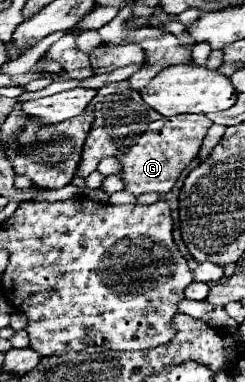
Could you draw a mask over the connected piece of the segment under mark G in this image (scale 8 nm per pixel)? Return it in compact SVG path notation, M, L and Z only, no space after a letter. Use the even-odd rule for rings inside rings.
M180 114L170 118L160 118L148 126L146 134L140 134L136 138L136 144L118 158L122 164L122 180L126 184L124 190L132 192L134 196L146 194L146 192L158 192L166 194L176 184L180 172L198 156L198 150L202 146L202 140L212 126L212 120L202 114Z

